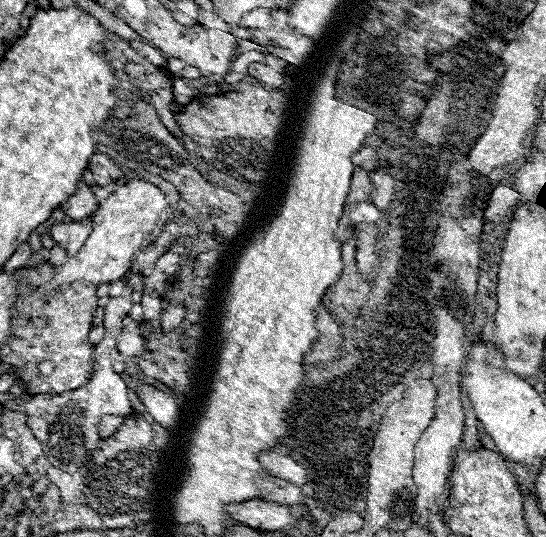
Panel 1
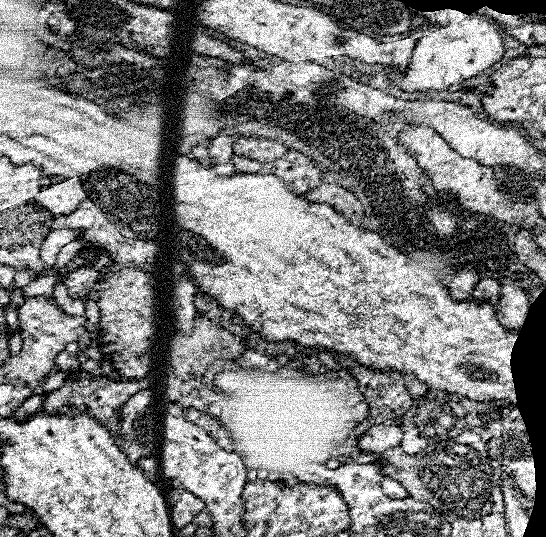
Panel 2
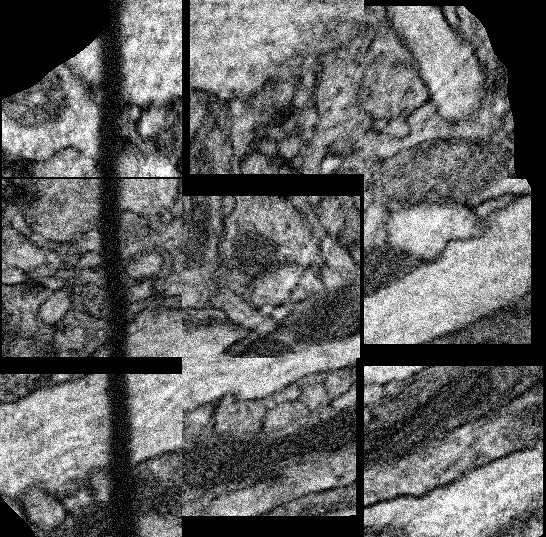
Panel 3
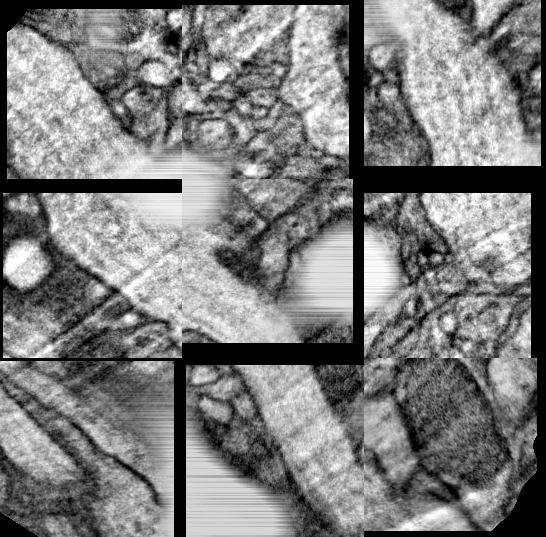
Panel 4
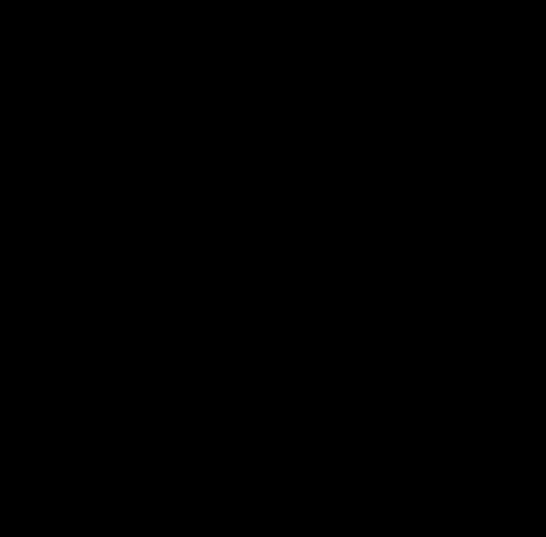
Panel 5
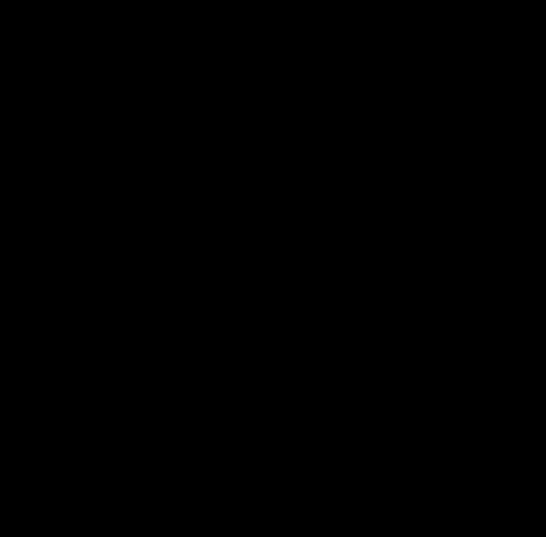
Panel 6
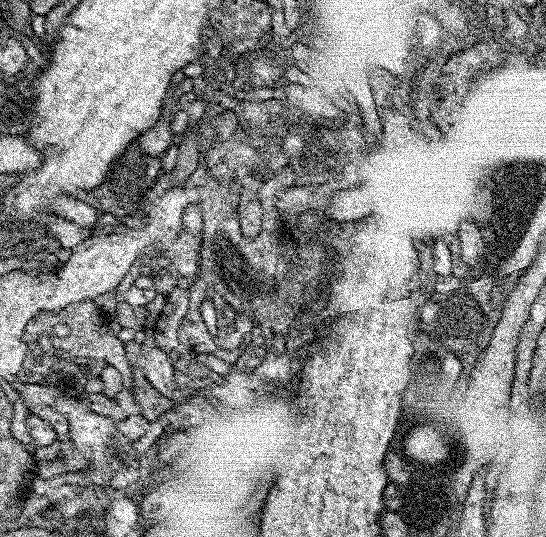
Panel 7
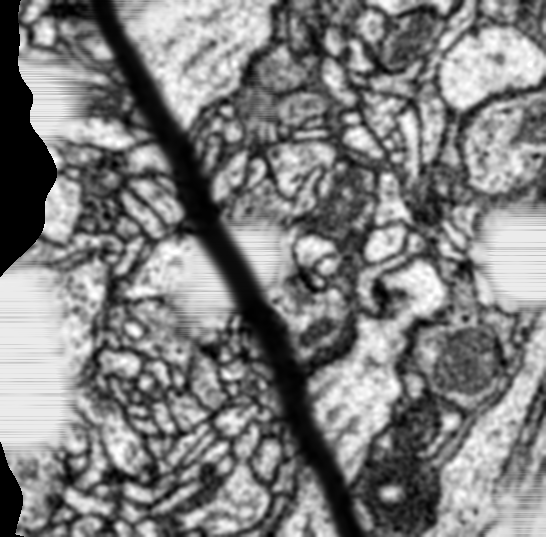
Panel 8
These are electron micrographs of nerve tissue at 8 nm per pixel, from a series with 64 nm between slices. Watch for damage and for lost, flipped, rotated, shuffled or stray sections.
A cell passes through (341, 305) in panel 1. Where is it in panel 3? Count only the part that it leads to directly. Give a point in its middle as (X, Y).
(237, 418)

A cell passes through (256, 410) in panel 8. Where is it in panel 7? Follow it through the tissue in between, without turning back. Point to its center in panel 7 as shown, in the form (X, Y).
(185, 416)

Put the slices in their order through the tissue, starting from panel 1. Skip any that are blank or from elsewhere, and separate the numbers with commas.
1, 2, 3, 4, 7, 8

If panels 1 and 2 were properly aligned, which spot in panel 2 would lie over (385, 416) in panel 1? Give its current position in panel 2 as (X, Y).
(418, 176)

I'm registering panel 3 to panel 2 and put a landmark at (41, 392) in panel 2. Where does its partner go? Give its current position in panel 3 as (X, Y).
(310, 67)

